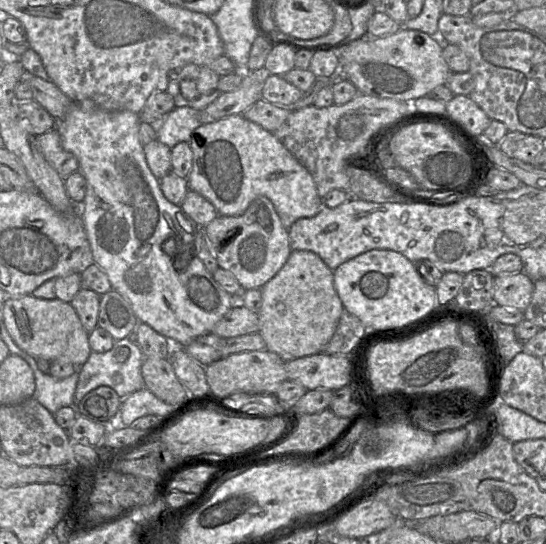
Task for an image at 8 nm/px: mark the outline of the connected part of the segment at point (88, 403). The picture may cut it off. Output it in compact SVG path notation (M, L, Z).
M99 386L81 399L77 412L91 421L107 422L118 413L122 401L111 387Z

